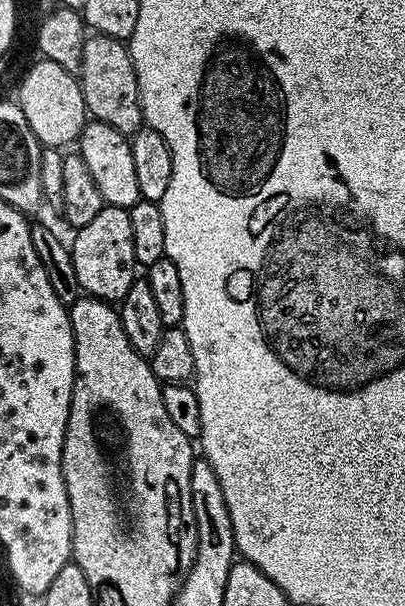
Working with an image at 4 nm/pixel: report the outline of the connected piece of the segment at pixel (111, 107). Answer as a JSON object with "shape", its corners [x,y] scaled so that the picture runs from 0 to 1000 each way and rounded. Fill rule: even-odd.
{"shape":[[[237,56],[207,64],[193,107],[193,134],[207,153],[210,183],[235,200],[257,201],[309,224],[323,224],[351,206],[351,163],[336,114],[326,111],[319,78],[294,63]]]}

